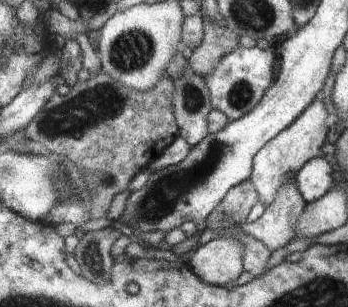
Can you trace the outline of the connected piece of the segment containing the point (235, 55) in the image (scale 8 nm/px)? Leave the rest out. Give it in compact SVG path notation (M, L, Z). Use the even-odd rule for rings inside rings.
M238 46L228 53L217 67L204 79L210 93L212 109L224 113L229 121L246 116L262 101L262 97L274 85L275 55L263 51L263 46L241 49Z

